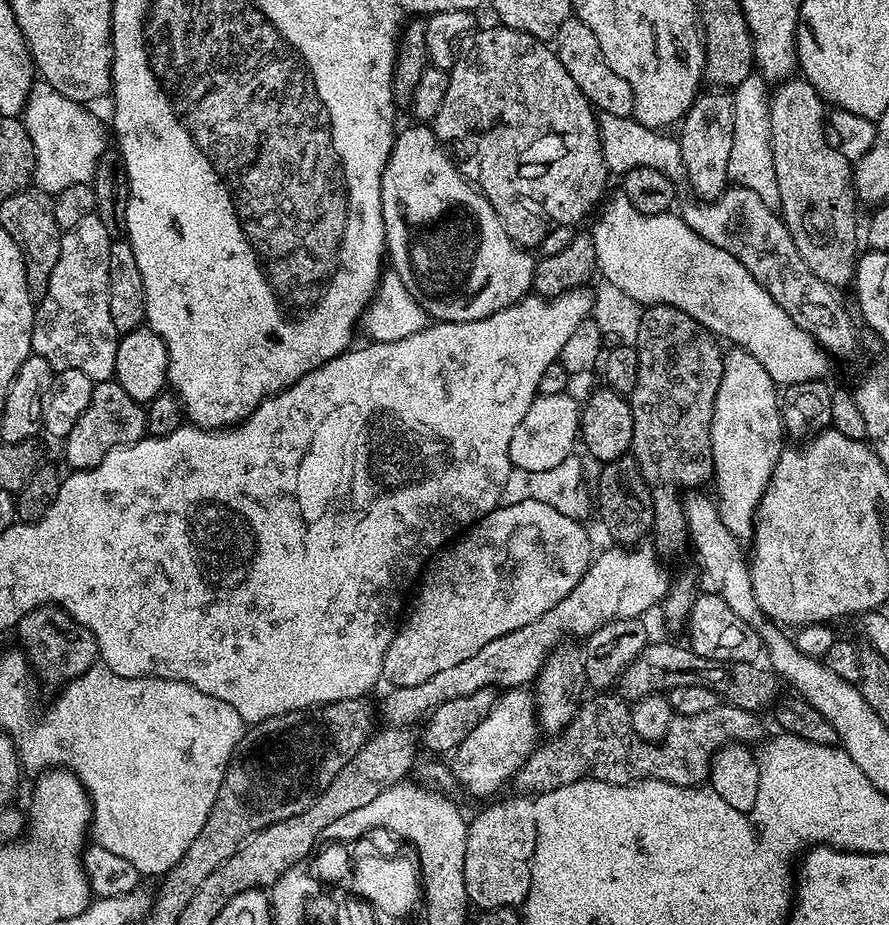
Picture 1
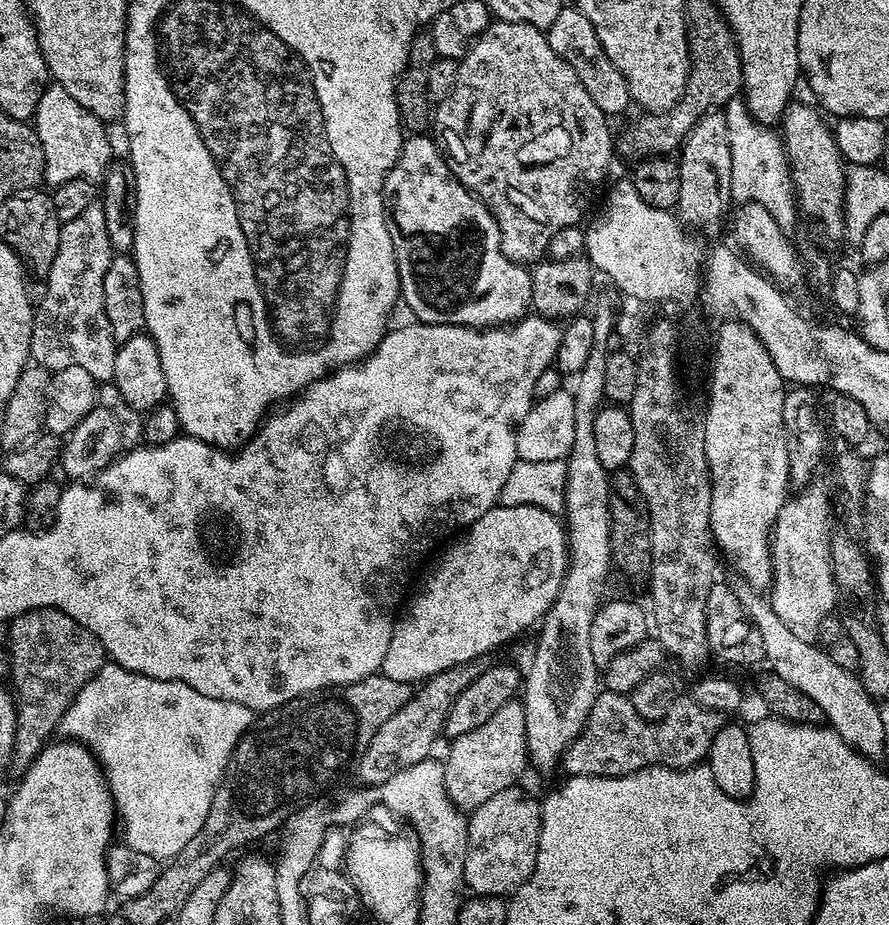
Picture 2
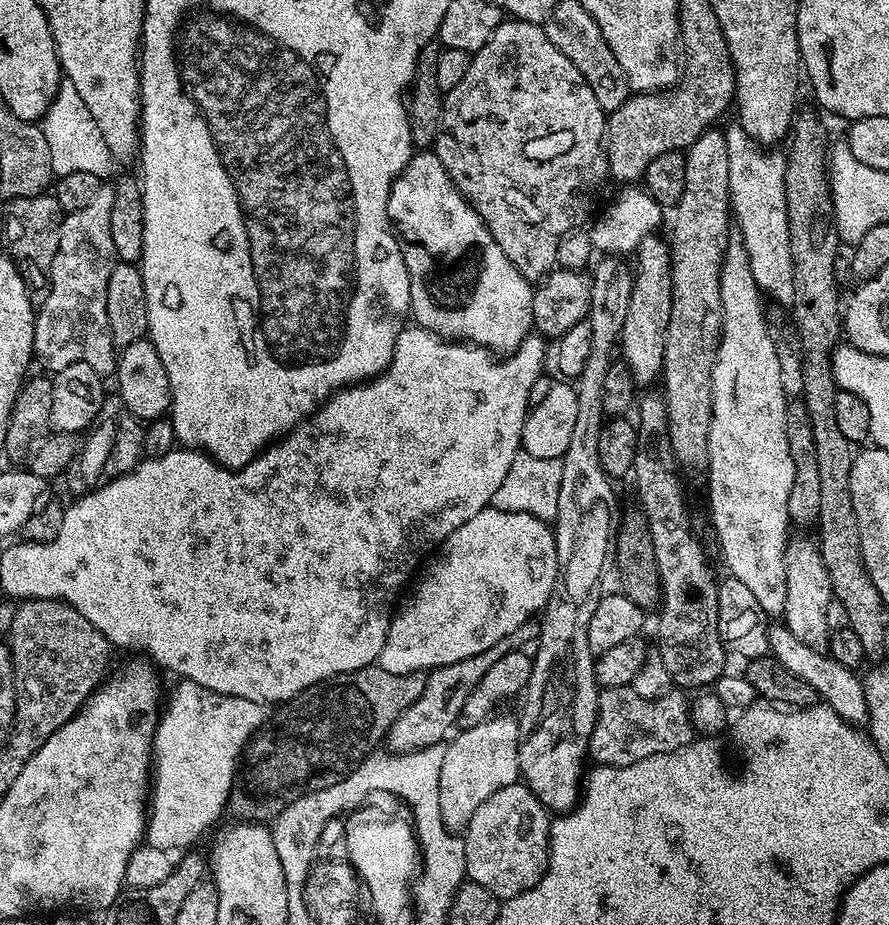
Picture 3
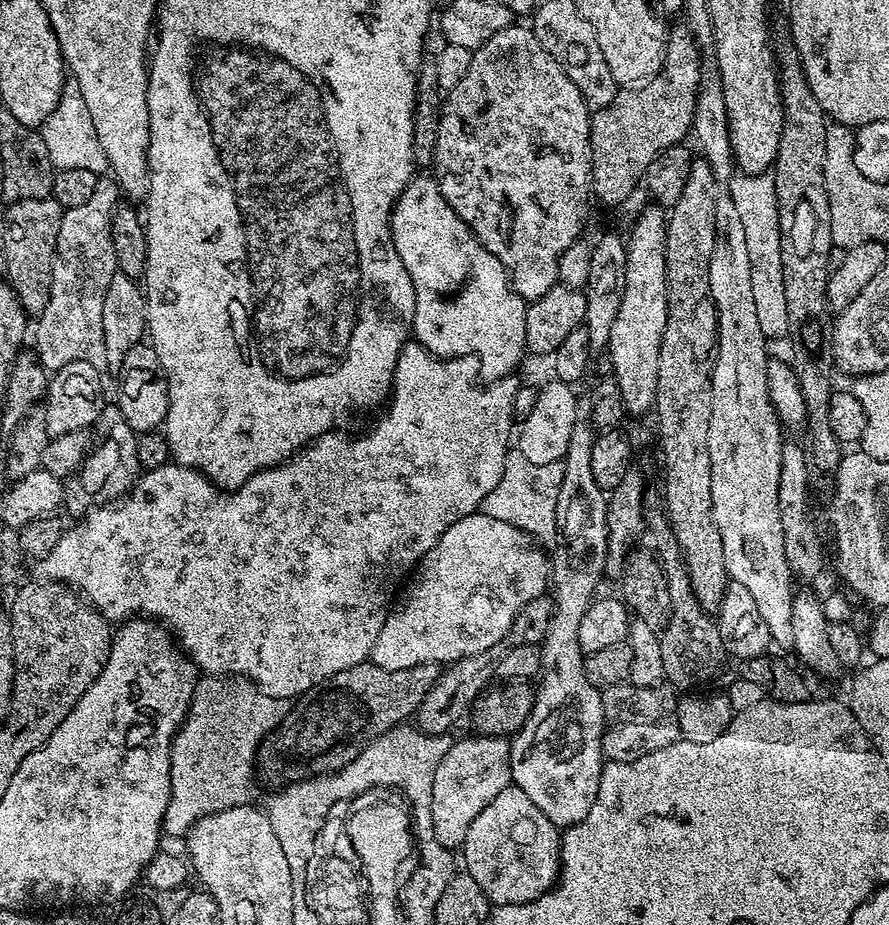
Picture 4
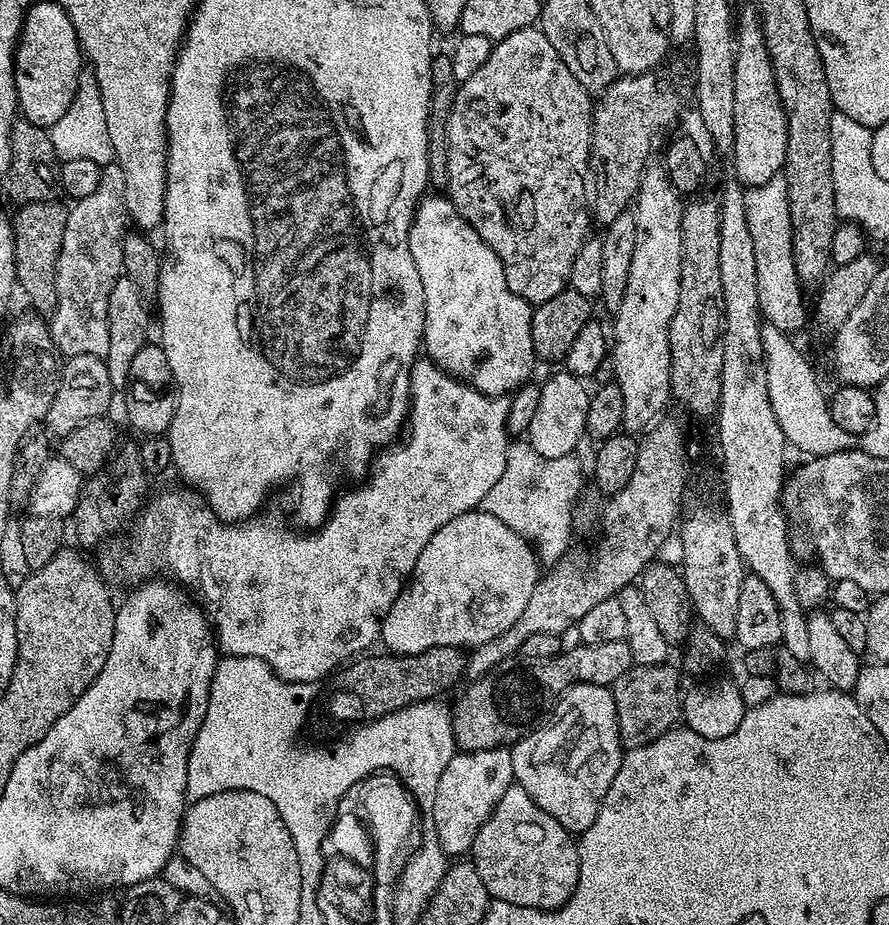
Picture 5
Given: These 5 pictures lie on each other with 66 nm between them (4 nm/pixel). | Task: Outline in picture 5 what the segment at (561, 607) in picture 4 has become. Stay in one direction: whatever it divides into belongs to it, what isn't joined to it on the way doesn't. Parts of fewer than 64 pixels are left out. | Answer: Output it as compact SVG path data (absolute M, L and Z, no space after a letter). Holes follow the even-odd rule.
M575 683L560 693L555 703L551 705L551 708L552 713L549 714L548 721L546 721L545 724L537 723L521 740L511 745L510 751L512 754L512 765L514 766L514 780L515 783L526 790L526 794L530 794L530 798L537 806L542 810L546 810L546 814L550 814L550 818L554 818L568 832L579 834L586 831L594 822L594 818L600 809L602 798L606 798L606 790L610 790L610 782L614 782L614 774L618 774L620 759L624 757L625 749L622 747L620 738L620 727L618 726L618 718L616 717L616 707L614 706L611 687L598 684Z

